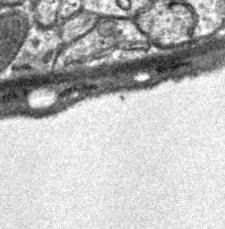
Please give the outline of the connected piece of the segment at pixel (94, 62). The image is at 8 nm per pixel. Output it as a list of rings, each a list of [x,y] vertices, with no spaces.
[[[101,17],[96,25],[85,35],[65,45],[58,53],[51,74],[70,73],[100,65],[144,59],[154,56],[171,55],[178,47],[160,47],[144,34],[134,19]]]

